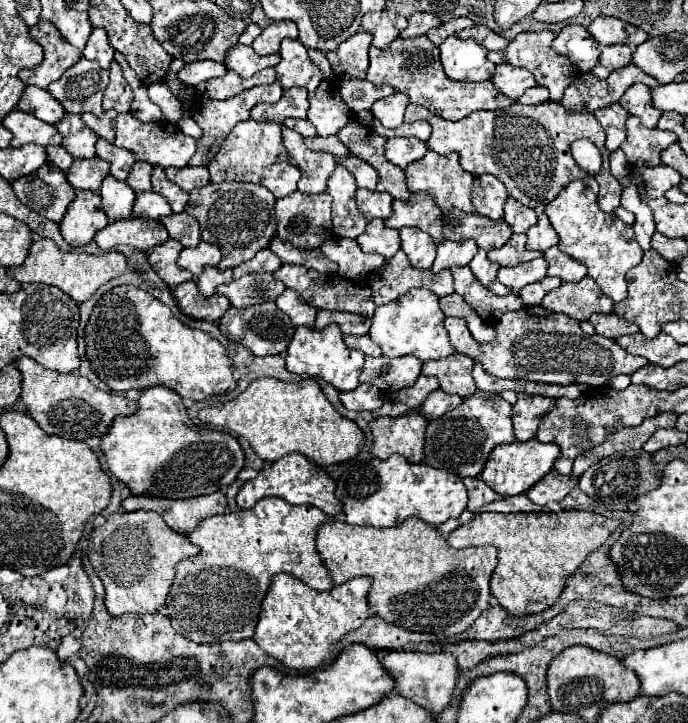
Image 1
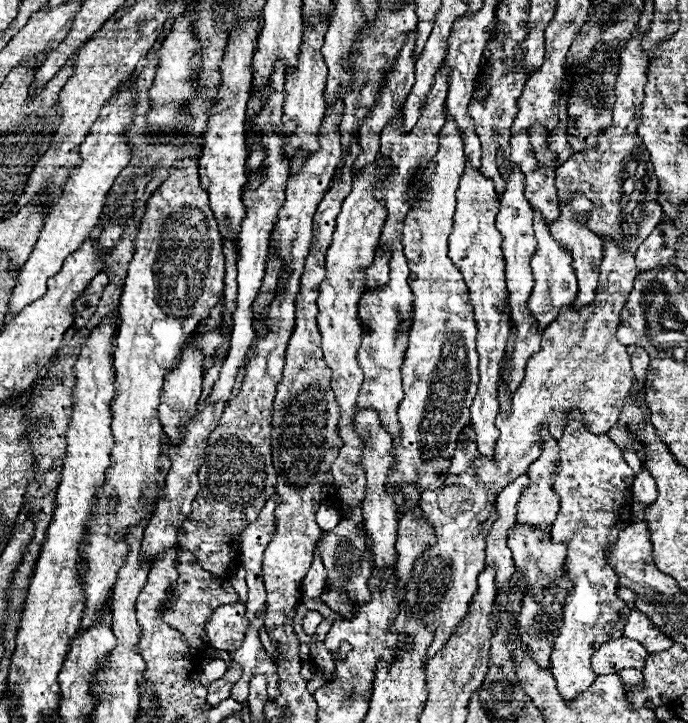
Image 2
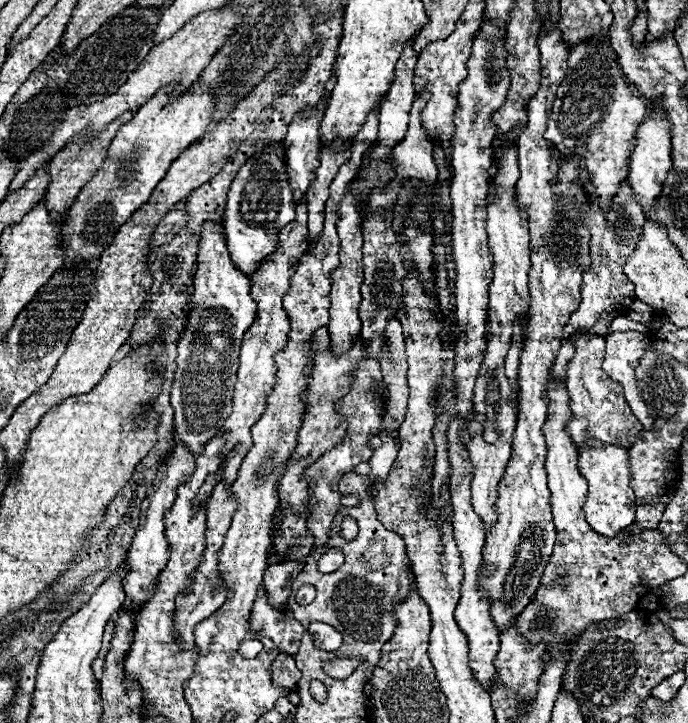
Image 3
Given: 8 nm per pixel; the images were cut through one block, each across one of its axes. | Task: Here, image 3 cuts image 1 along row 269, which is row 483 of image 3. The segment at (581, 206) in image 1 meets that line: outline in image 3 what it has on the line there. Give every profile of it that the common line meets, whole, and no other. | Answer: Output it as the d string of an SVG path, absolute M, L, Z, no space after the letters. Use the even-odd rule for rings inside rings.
M584 440L584 444L578 450L578 470L588 482L588 494L584 502L584 514L586 522L592 526L594 532L614 538L618 530L624 530L626 526L634 524L634 490L630 486L632 472L630 472L630 454L628 448L616 446L616 444L602 444L600 440Z

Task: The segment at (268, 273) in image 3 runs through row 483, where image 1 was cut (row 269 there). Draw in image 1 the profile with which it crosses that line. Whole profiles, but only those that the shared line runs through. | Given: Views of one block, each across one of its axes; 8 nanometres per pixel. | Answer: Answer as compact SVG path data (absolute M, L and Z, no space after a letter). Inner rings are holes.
M206 266L204 272L196 278L196 284L198 284L200 294L204 294L204 296L212 296L212 294L216 294L216 288L218 288L220 284L228 284L230 280L234 280L230 268L222 272L222 270L218 270L218 268Z

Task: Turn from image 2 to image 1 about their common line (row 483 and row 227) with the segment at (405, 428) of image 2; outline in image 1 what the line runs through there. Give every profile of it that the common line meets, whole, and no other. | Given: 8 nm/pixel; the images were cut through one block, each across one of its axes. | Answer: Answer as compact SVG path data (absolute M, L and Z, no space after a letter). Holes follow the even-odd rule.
M412 194L406 202L394 200L392 202L394 214L386 220L388 228L420 228L428 232L436 244L444 242L444 220L440 208L424 194Z

